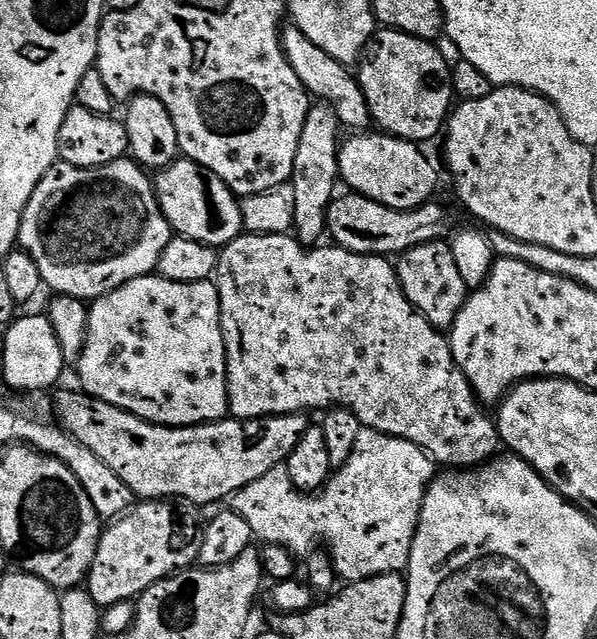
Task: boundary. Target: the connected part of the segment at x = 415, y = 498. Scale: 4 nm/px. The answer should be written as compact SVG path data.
M364 427L358 430L353 437L353 454L348 462L340 466L341 477L334 476L316 495L307 495L300 506L302 554L308 555L324 546L334 562L361 561L362 578L401 573L409 567L409 552L417 534L417 524L421 522L425 492L435 480L435 462L428 453L407 439Z

